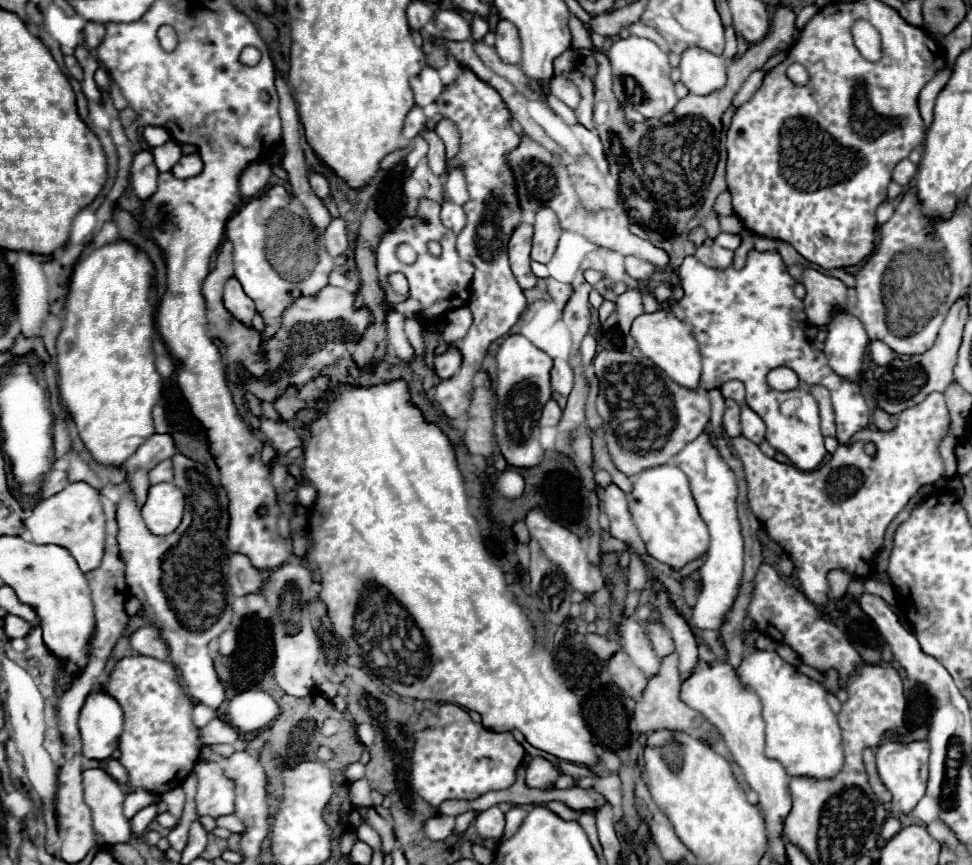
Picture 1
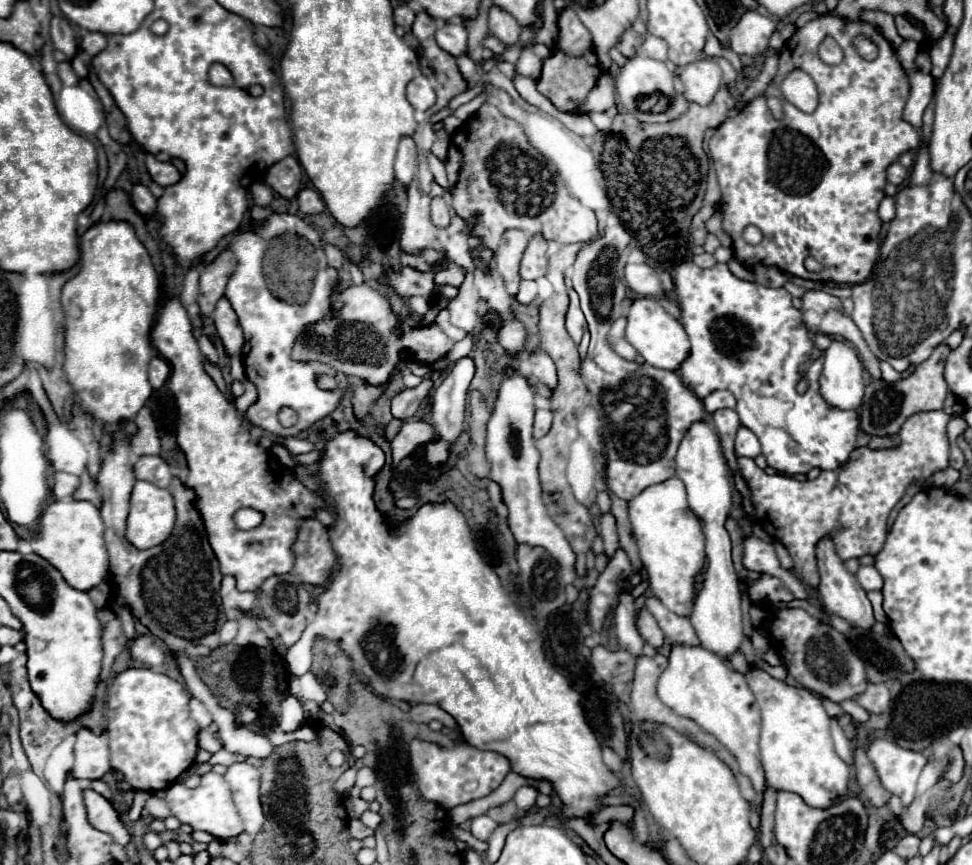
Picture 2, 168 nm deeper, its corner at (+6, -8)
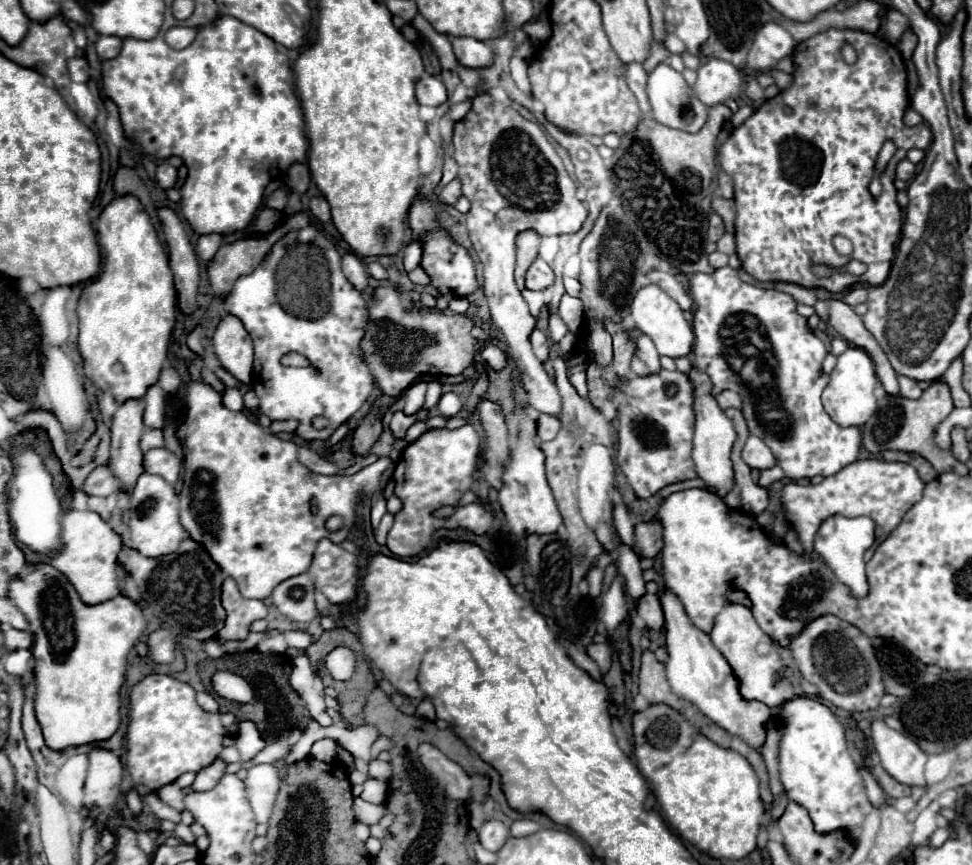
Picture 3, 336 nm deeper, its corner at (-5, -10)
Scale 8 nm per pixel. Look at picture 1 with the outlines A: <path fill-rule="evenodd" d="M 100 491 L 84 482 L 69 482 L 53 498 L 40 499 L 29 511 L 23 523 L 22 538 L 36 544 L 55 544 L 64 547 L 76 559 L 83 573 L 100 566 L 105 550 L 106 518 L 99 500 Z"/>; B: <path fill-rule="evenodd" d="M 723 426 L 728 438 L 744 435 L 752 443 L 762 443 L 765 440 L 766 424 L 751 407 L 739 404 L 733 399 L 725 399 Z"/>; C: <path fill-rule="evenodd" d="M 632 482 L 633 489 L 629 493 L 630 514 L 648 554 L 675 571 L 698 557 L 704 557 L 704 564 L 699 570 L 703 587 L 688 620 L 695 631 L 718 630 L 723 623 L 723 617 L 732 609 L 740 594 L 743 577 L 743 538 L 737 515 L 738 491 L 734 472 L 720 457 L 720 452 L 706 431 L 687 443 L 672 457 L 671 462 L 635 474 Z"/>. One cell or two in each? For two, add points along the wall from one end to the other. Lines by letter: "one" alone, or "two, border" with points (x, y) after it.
A: one
B: two, border (741, 404), (739, 414), (741, 434)
C: two, border (670, 462), (687, 477), (697, 511), (707, 527), (709, 543), (704, 556)

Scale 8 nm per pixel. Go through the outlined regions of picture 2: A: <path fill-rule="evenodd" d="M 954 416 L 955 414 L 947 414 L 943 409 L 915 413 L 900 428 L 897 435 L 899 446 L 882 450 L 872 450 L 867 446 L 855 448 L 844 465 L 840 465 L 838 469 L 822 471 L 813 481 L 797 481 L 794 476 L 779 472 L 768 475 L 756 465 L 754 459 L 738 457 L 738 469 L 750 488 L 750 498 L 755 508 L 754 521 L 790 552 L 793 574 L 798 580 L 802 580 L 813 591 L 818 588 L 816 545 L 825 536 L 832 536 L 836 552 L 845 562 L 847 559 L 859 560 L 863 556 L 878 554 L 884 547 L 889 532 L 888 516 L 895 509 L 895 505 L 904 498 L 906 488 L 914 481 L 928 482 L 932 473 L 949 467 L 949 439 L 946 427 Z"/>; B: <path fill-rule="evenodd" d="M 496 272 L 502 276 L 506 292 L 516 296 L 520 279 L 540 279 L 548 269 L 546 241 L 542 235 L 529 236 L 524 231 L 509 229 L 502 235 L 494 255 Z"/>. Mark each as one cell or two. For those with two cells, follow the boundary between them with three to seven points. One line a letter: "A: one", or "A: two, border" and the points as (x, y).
A: one
B: two, border (531, 236), (520, 259), (518, 267), (520, 277)

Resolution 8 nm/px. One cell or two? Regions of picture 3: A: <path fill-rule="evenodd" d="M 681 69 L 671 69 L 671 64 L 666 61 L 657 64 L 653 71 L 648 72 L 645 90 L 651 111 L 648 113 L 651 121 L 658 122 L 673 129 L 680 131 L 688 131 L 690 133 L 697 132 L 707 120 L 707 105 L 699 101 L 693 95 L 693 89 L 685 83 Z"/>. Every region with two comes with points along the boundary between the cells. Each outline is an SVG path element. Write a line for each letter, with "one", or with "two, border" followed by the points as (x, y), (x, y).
A: one

